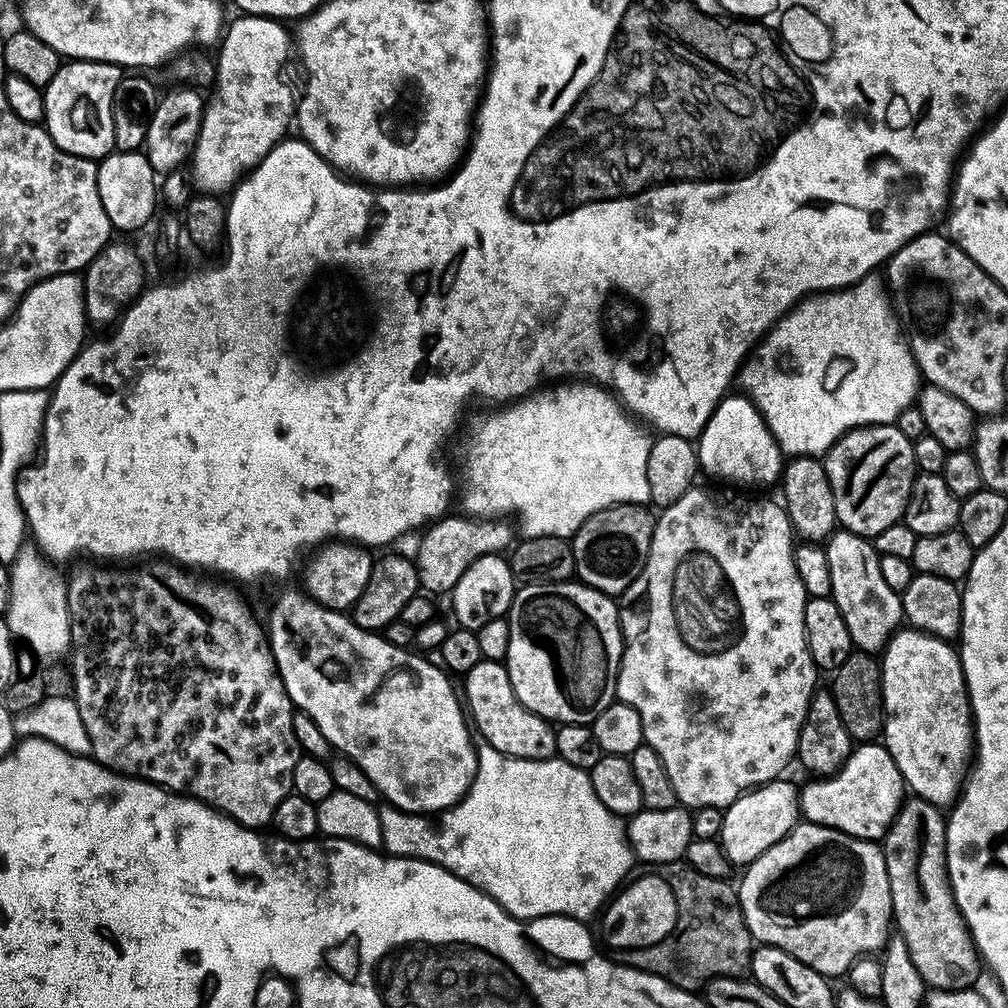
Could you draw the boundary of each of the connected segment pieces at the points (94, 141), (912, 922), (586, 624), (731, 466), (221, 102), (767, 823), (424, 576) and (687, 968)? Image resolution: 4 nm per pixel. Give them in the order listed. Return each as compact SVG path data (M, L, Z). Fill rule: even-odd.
M68 60L61 63L58 74L50 78L42 91L44 93L44 119L42 121L47 128L50 138L66 154L74 154L78 158L95 160L104 159L114 151L114 90L118 90L118 82L122 79L122 70L116 64L106 62L94 62L93 60Z
M919 798L905 799L900 805L896 821L888 828L882 841L886 872L890 878L892 895L892 914L898 934L906 942L918 974L922 974L929 989L942 988L949 992L959 988L973 987L982 973L980 953L972 941L970 930L962 918L948 881L948 862L946 856L946 816L937 805Z
M565 582L563 584L526 584L517 587L516 597L512 599L512 604L508 608L508 615L506 617L508 625L510 626L510 650L508 651L508 659L506 667L508 669L508 677L510 678L510 686L514 686L514 694L518 698L518 702L522 702L522 706L526 706L534 714L538 714L549 722L555 722L557 725L561 724L587 724L591 725L594 718L598 718L598 714L602 714L602 710L606 710L606 706L610 706L616 700L616 683L618 682L618 670L620 669L620 659L624 653L624 636L620 633L620 609L617 601L613 597L608 596L604 592L599 592L596 588L590 588L586 584L579 582Z
M743 394L725 395L695 441L699 471L728 484L741 484L741 489L768 488L779 481L786 463L772 431L756 408L756 403Z
M240 14L237 17L233 24L231 21L225 27L218 45L220 53L214 56L216 93L207 97L202 126L190 157L193 187L199 193L207 195L229 193L245 174L255 168L259 160L270 154L275 144L279 144L289 135L298 103L297 93L292 93L291 86L284 81L284 63L288 60L288 48L290 52L289 29L287 32L284 29L287 27L281 21L273 20L271 16Z
M777 778L758 788L748 789L729 808L724 809L718 839L733 866L747 866L766 854L774 842L786 838L786 834L790 834L790 830L801 820L800 788L792 785L788 778Z
M449 514L436 523L427 525L423 533L425 536L421 538L420 545L416 548L416 556L414 555L416 573L420 579L421 589L425 593L451 593L458 578L466 574L466 570L475 560L483 556L495 556L513 547L513 525L507 519L469 518L464 514L459 515Z
M680 867L666 876L677 899L677 924L673 932L656 945L617 951L616 963L654 974L688 992L703 989L714 976L747 977L754 941L738 903L737 889L733 885L731 888L727 879L710 878L693 868Z

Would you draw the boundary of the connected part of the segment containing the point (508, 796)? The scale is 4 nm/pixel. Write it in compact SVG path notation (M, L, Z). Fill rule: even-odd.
M481 743L476 749L476 777L470 786L470 790L460 801L439 813L435 818L428 814L404 812L395 808L390 803L384 802L378 808L380 821L382 822L383 851L390 856L409 856L415 860L429 860L432 864L442 866L450 870L458 878L470 882L478 890L482 890L494 902L498 902L511 916L518 920L533 920L539 916L569 916L575 920L591 921L591 916L601 911L616 896L618 889L629 879L628 871L634 865L632 848L628 845L628 829L621 817L615 816L602 801L598 794L594 794L594 786L590 782L588 772L578 766L570 766L570 762L553 758L550 760L527 760L526 758L514 758L494 750L494 746Z

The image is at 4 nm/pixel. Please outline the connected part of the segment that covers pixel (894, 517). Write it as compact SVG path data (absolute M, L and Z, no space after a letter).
M867 424L852 428L825 452L824 469L834 494L836 523L845 532L875 538L886 526L901 523L914 486L916 446L896 424Z

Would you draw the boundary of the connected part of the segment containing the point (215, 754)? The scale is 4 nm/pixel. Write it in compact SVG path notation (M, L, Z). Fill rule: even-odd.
M156 558L151 562L144 562L141 564L144 564L141 568L132 568L129 572L123 572L123 570L120 569L123 567L120 566L97 566L95 563L88 562L85 568L80 568L73 576L69 575L67 577L69 622L70 630L72 631L70 657L72 656L73 690L71 689L71 691L74 693L74 699L78 706L78 714L82 714L82 722L86 726L86 734L90 734L90 746L92 747L90 755L93 760L97 760L102 766L106 766L115 772L120 772L124 776L134 776L138 780L148 780L151 784L157 784L158 786L168 789L169 792L178 792L182 796L192 796L194 799L202 801L203 804L208 804L211 808L216 808L219 812L223 812L224 815L228 816L231 820L236 820L238 823L244 825L245 828L263 829L263 824L265 824L265 826L271 825L274 810L278 810L278 802L285 800L292 792L294 762L298 762L298 758L302 754L298 742L294 738L294 722L292 721L294 709L292 706L292 699L286 694L284 683L280 677L280 671L276 668L276 659L272 653L271 646L268 645L265 625L261 623L261 621L260 624L256 621L255 614L248 609L247 602L240 597L240 592L236 589L239 587L233 586L223 579L204 578L208 580L199 580L199 578L196 577L199 575L197 575L195 571L178 564L173 564L172 561L167 558Z

